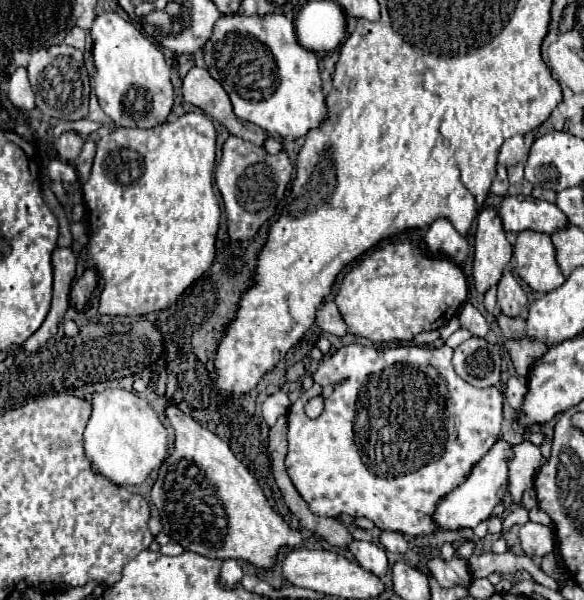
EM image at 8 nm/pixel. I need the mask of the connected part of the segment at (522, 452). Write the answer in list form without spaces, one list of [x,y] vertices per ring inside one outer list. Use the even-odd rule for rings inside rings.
[[[524,441],[514,447],[514,455],[508,463],[510,495],[512,495],[514,503],[518,503],[522,497],[522,491],[534,483],[534,475],[540,471],[540,465],[542,465],[540,447],[532,445],[530,441]]]

